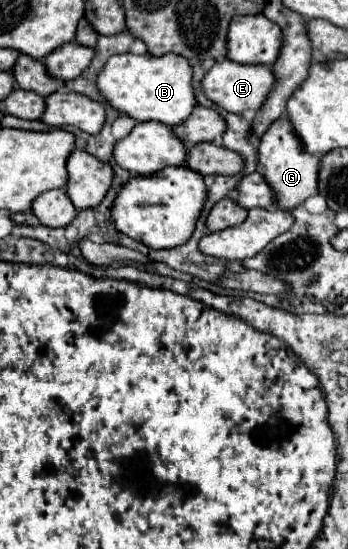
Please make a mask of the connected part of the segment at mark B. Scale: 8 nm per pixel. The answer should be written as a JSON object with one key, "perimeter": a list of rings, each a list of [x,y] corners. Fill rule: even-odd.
{"perimeter":[[[113,55],[107,59],[105,67],[97,75],[97,89],[105,103],[109,103],[119,113],[135,121],[159,121],[163,125],[175,127],[185,121],[195,109],[195,95],[191,89],[191,65],[183,57],[149,57],[145,55]]]}

